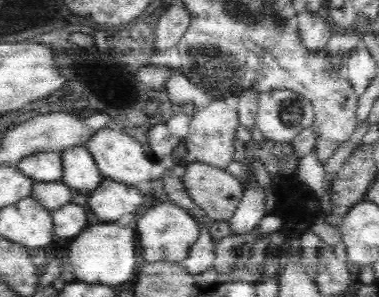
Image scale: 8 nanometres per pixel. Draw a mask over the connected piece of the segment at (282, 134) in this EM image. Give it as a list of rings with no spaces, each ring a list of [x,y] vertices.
[[[273,89],[259,94],[255,125],[263,137],[275,143],[293,141],[303,129],[312,127],[312,103],[296,91]]]

